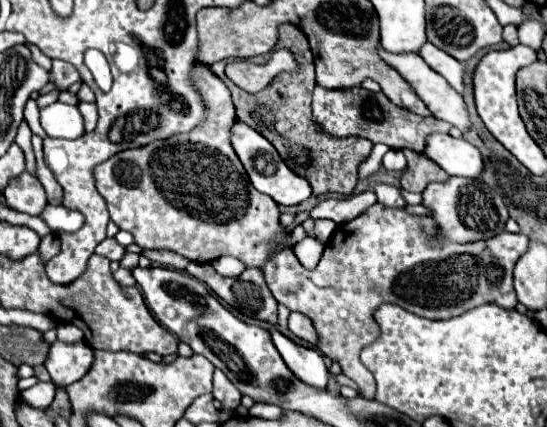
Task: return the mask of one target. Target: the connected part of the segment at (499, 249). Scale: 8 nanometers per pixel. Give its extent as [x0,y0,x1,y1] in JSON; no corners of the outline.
[95,66,529,400]

